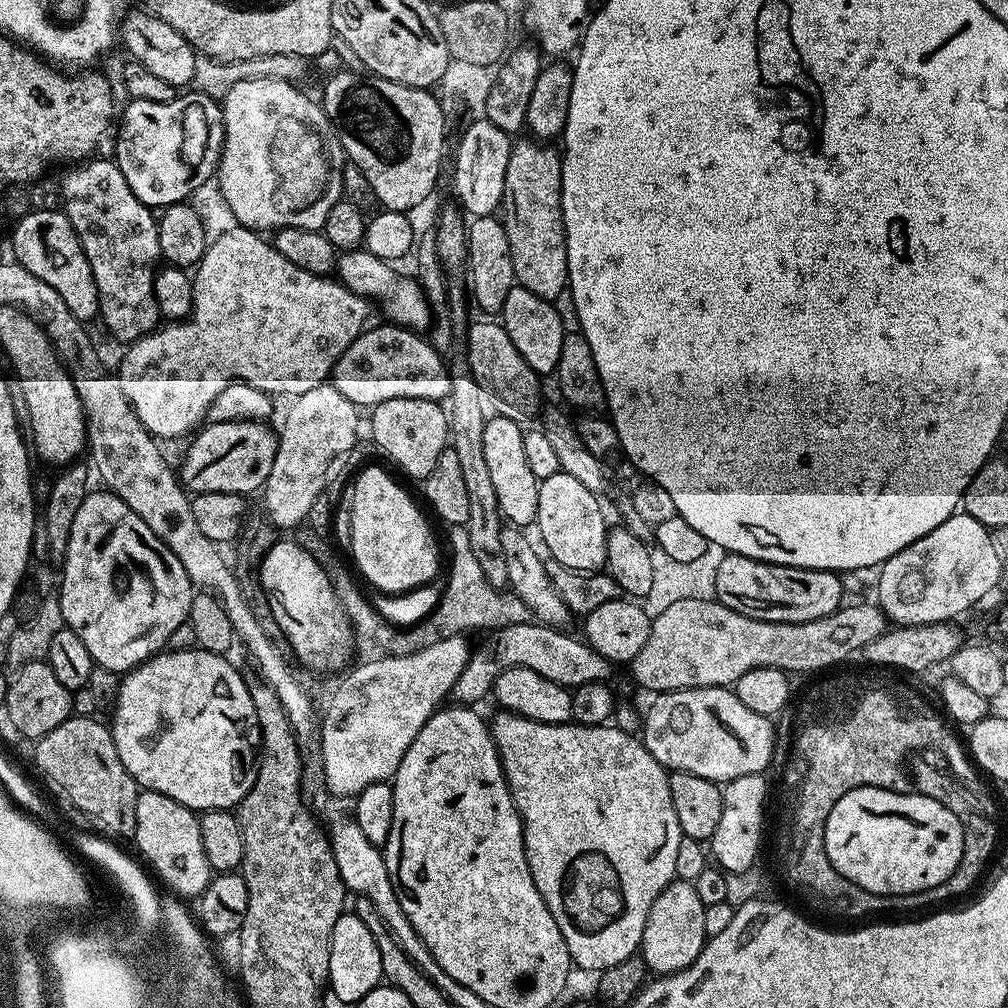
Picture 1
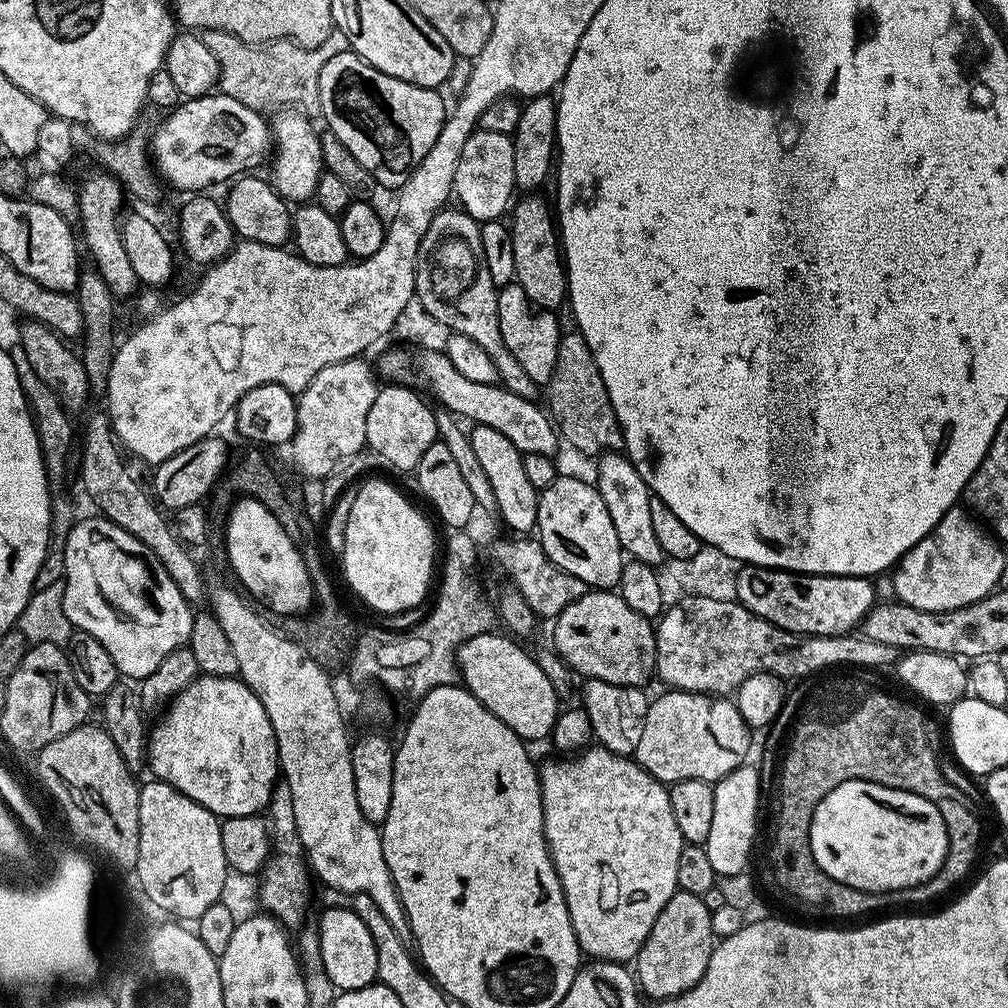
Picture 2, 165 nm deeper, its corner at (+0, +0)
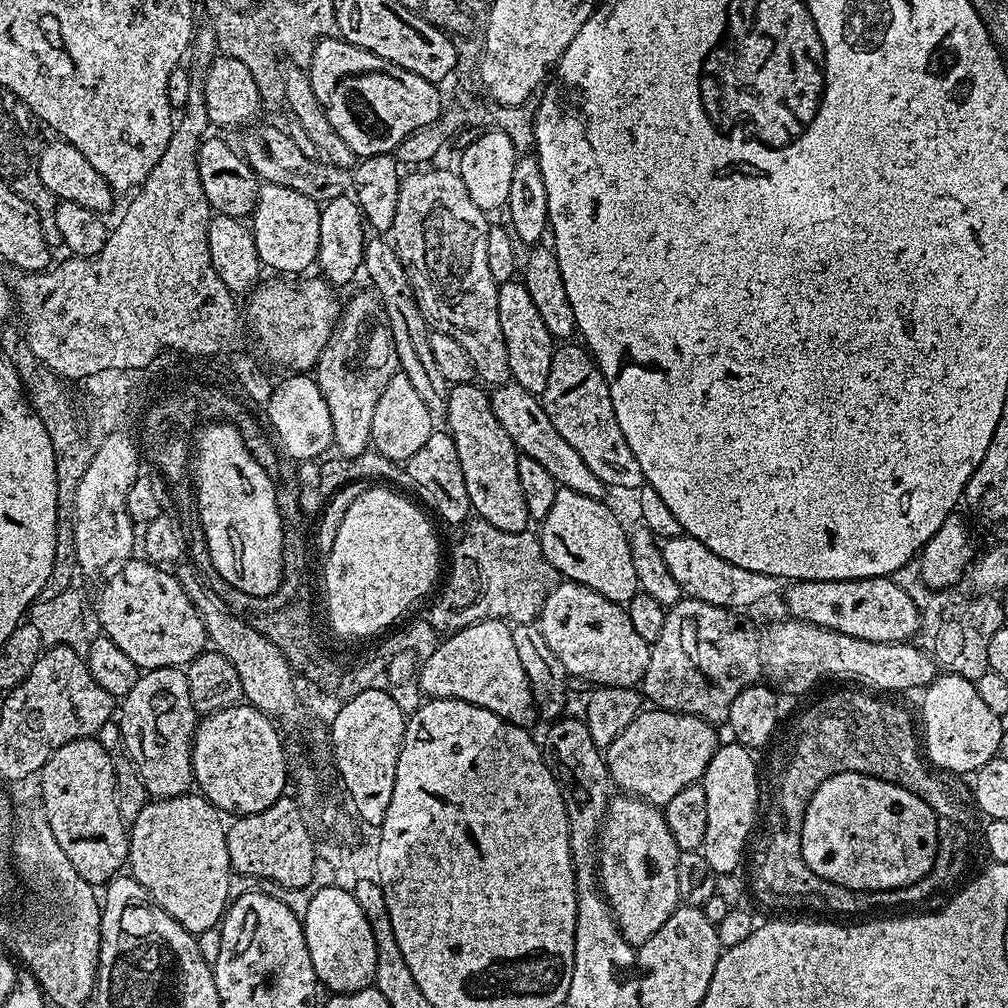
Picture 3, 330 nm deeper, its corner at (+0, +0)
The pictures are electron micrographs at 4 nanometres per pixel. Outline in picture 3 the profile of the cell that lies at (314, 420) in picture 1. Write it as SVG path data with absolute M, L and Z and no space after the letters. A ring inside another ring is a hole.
M367 291L346 300L336 328L314 369L318 390L322 390L326 406L330 406L330 422L334 426L332 443L341 457L369 451L378 397L382 395L382 390L386 390L386 382L394 378L400 366L386 310L380 305L375 291Z

